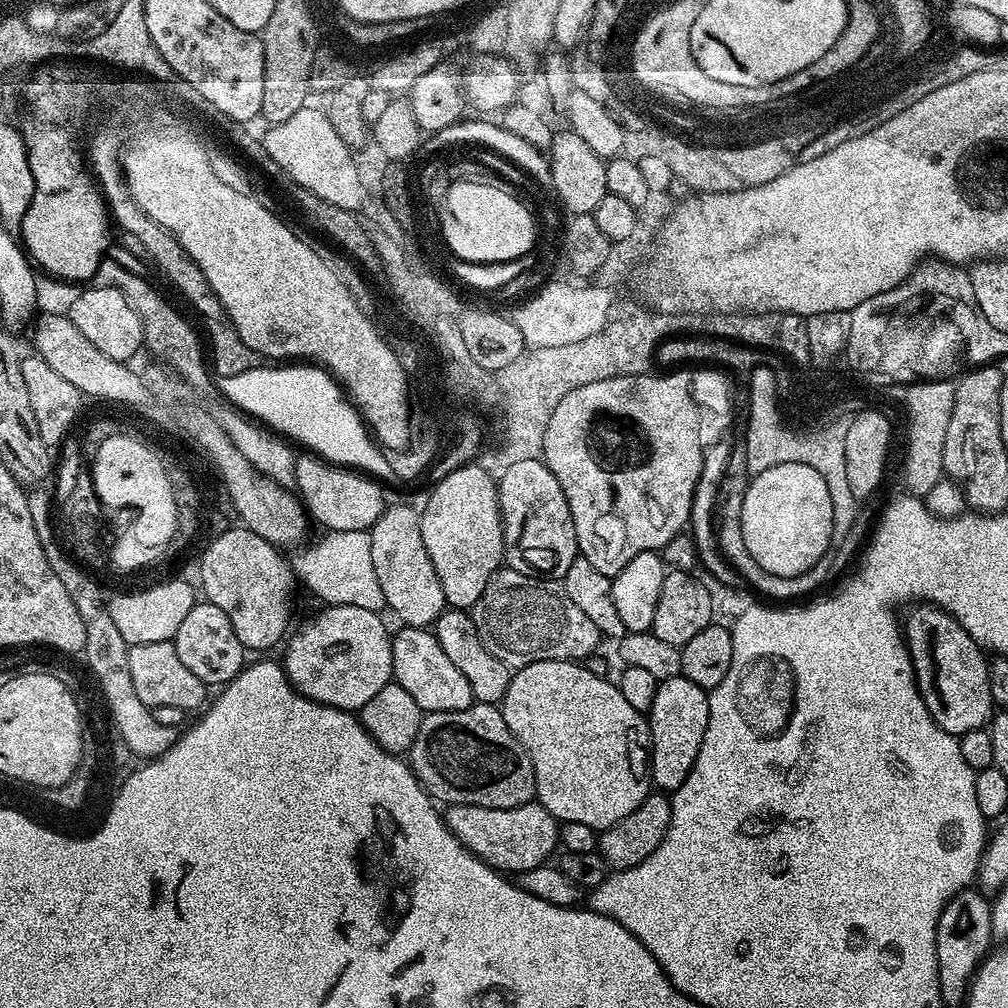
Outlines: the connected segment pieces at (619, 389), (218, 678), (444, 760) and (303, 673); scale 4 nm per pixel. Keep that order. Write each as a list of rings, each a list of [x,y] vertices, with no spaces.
[[[696,366],[693,372],[680,372],[684,370],[672,370],[669,376],[652,376],[643,374],[636,376],[615,376],[614,378],[602,378],[602,382],[589,382],[586,386],[578,386],[578,390],[570,390],[554,406],[554,414],[550,414],[550,422],[546,427],[544,439],[544,465],[558,478],[558,486],[562,486],[562,494],[566,494],[566,502],[570,506],[570,518],[574,522],[574,534],[576,535],[576,551],[590,566],[595,566],[601,574],[610,578],[619,574],[630,562],[630,558],[638,558],[643,552],[660,552],[674,539],[681,535],[689,523],[691,514],[691,500],[694,498],[695,484],[699,480],[700,471],[703,468],[704,453],[709,445],[715,443],[725,435],[728,423],[732,420],[732,400],[728,397],[728,384],[724,381],[723,371],[707,372],[704,366]]]
[[[197,602],[190,614],[186,614],[182,626],[178,626],[174,643],[182,663],[209,686],[227,686],[246,667],[246,649],[242,642],[238,642],[238,634],[234,634],[230,618],[226,618],[226,614],[213,604]]]
[[[474,702],[466,710],[453,712],[429,712],[421,719],[420,729],[410,749],[410,767],[420,780],[420,787],[433,801],[444,806],[469,804],[486,806],[494,810],[510,810],[514,806],[533,803],[536,795],[536,779],[532,759],[518,742],[518,738],[506,726],[504,716],[494,704]]]
[[[333,604],[321,609],[313,620],[306,621],[296,633],[293,631],[287,637],[288,649],[282,657],[284,673],[287,674],[293,688],[306,698],[331,708],[340,708],[343,712],[359,713],[360,709],[366,706],[366,702],[370,702],[370,698],[378,694],[378,690],[393,683],[392,636],[384,625],[385,617],[379,612],[362,610],[362,606],[345,604]]]

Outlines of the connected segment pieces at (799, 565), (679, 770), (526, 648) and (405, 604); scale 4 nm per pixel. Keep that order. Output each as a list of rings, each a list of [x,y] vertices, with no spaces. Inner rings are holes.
[[[798,462],[770,466],[770,470],[755,473],[745,490],[741,522],[747,549],[763,569],[782,578],[808,572],[832,545],[834,513],[826,478],[814,466]]]
[[[682,674],[661,680],[656,685],[654,706],[647,712],[646,719],[650,733],[650,780],[657,789],[671,794],[678,786],[682,786],[682,782],[686,782],[686,774],[690,774],[694,758],[698,758],[698,750],[702,746],[702,734],[706,734],[708,721],[708,692],[690,682]]]
[[[507,566],[501,567],[486,582],[486,590],[482,590],[482,598],[478,598],[470,615],[486,650],[512,670],[543,660],[583,662],[602,643],[598,626],[574,606],[563,583],[542,576],[527,576]]]
[[[406,504],[389,505],[369,529],[370,554],[378,574],[385,605],[405,627],[428,628],[446,610],[445,595],[437,571],[423,545],[419,511]]]

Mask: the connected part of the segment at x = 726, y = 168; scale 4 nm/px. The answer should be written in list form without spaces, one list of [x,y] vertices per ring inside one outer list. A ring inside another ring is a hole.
[[[679,135],[664,136],[660,140],[658,154],[666,158],[673,177],[683,180],[693,193],[701,192],[737,192],[754,186],[762,186],[782,174],[786,174],[794,163],[794,156],[782,146],[780,139],[765,139],[760,152],[742,152],[741,150],[700,151],[687,148]]]

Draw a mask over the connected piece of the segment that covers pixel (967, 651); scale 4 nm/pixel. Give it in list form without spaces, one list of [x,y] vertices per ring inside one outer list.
[[[920,604],[912,610],[907,620],[904,620],[902,631],[914,661],[920,696],[926,702],[934,722],[957,738],[970,730],[985,727],[994,715],[988,677],[990,660],[985,649],[974,638],[970,638],[970,634],[953,616],[941,608]]]

